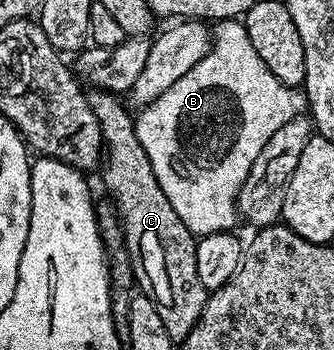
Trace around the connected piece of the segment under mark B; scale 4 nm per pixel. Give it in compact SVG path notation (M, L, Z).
M231 20L229 22L217 23L213 27L212 45L204 56L204 60L200 60L192 69L184 72L184 76L180 76L180 80L176 80L176 84L172 84L172 88L164 91L152 105L145 107L137 115L134 127L138 133L140 144L144 144L144 152L148 152L148 160L152 164L152 172L156 172L156 180L160 184L164 196L168 196L168 204L172 204L172 208L176 208L176 216L180 216L182 223L195 236L221 234L233 231L235 229L234 225L240 222L238 193L242 190L244 180L250 175L250 169L256 160L256 156L260 156L264 144L268 144L268 140L272 140L273 134L279 128L284 128L284 124L288 124L288 120L292 120L298 114L303 113L303 110L303 91L292 86L285 86L283 82L276 80L276 76L272 76L272 72L268 72L268 64L264 64L264 60L260 60L260 56L256 56L256 48L252 48L252 40L248 40L248 32L245 25L241 21Z

